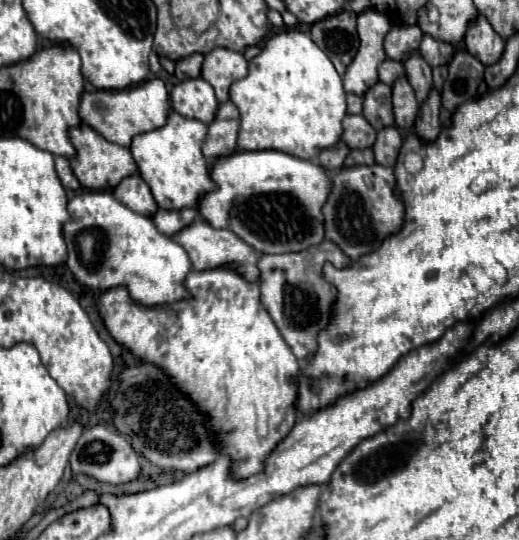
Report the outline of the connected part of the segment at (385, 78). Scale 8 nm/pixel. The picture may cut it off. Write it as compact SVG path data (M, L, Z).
M386 59L382 65L380 65L380 81L386 83L386 85L392 85L400 75L404 75L404 65L400 61L392 61L392 59Z

